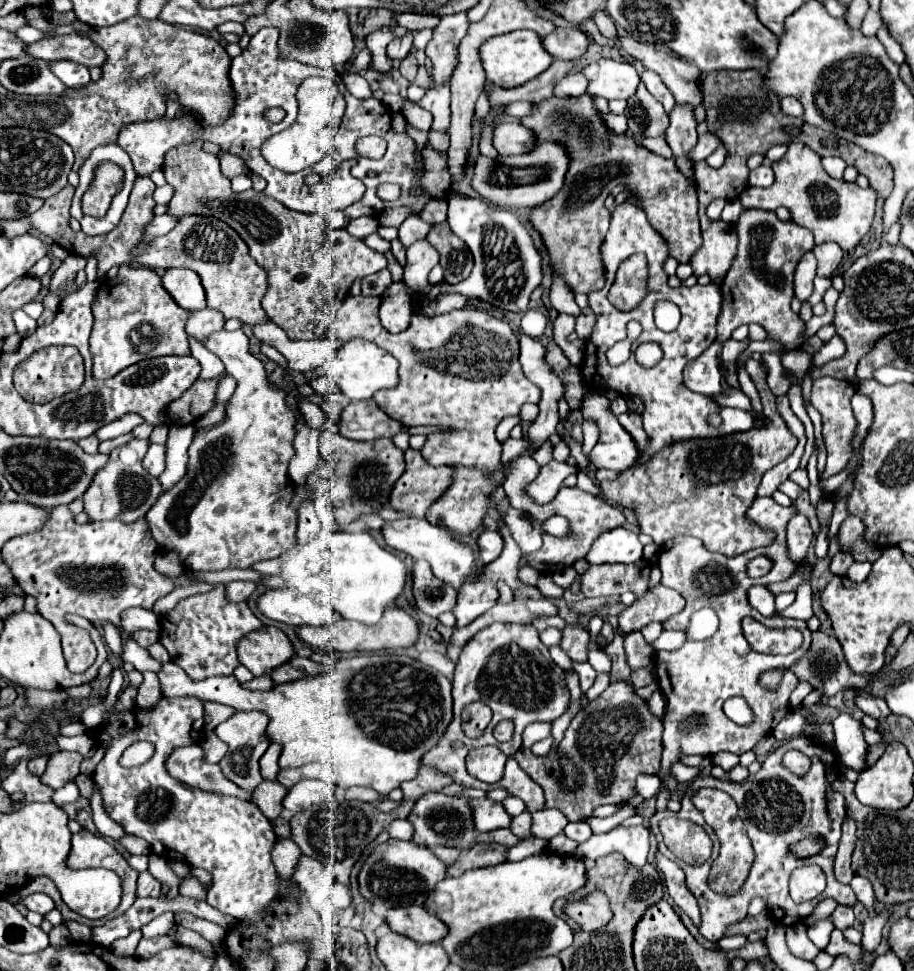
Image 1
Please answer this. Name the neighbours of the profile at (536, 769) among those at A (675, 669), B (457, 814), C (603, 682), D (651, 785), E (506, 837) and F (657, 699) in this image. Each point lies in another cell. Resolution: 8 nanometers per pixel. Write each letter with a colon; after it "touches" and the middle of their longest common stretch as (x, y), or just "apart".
A: touches (662, 747)
B: apart
C: touches (601, 692)
D: touches (636, 779)
E: apart
F: touches (653, 713)

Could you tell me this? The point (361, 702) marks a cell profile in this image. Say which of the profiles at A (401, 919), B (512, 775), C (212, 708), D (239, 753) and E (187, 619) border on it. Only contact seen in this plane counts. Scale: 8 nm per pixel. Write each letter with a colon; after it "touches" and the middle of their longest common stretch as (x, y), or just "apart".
A: apart
B: touches (448, 725)
C: touches (221, 703)
D: touches (261, 711)
E: touches (200, 679)

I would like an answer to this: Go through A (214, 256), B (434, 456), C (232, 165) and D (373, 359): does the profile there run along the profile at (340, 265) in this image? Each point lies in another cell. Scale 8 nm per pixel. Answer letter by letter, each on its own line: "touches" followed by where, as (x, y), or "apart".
A: touches (248, 250)
B: touches (336, 313)
C: touches (220, 168)
D: apart

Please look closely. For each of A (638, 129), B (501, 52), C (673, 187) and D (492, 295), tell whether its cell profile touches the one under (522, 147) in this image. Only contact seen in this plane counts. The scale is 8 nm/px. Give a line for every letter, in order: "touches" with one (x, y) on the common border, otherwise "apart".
A: apart
B: apart
C: touches (531, 131)
D: apart

